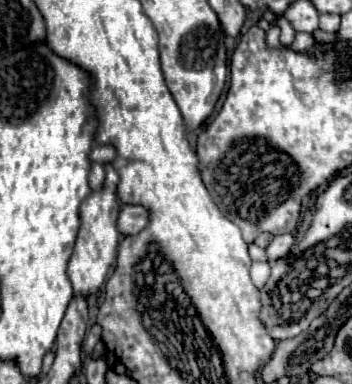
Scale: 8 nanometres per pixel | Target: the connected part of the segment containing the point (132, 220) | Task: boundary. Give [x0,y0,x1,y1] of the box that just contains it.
[118,205,150,235]

